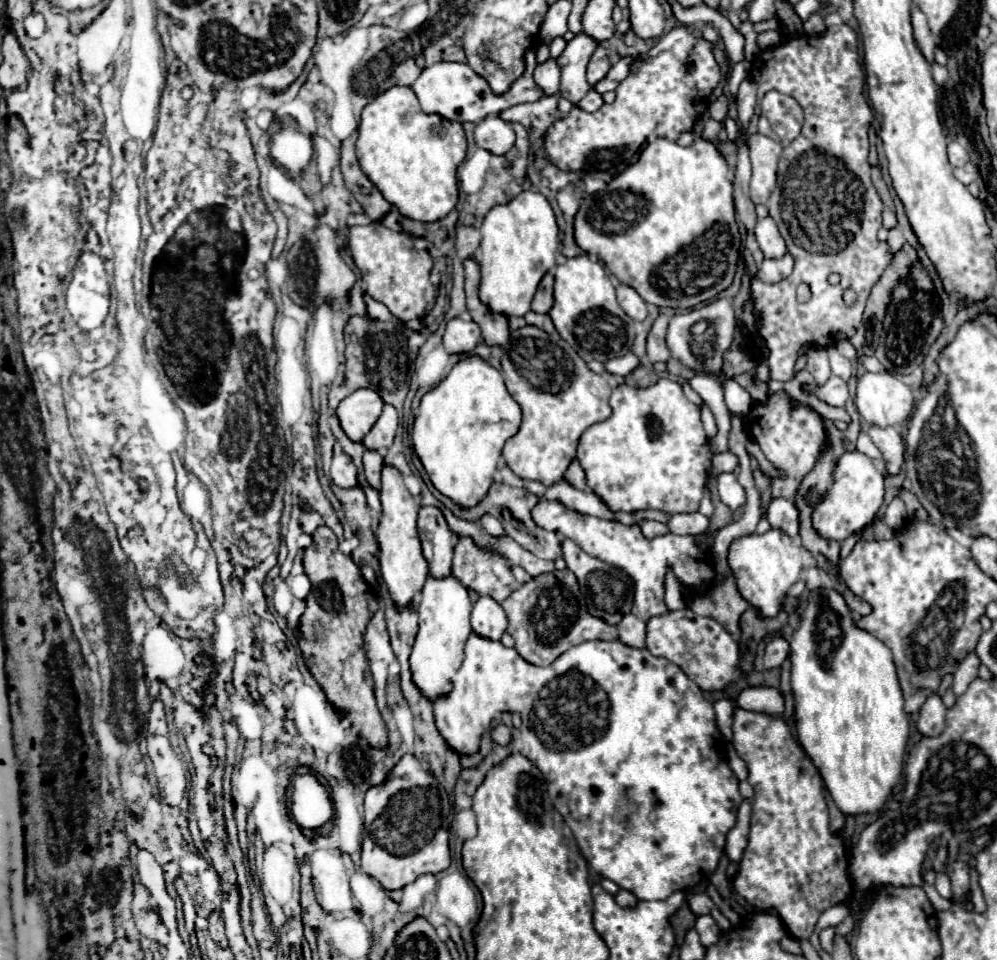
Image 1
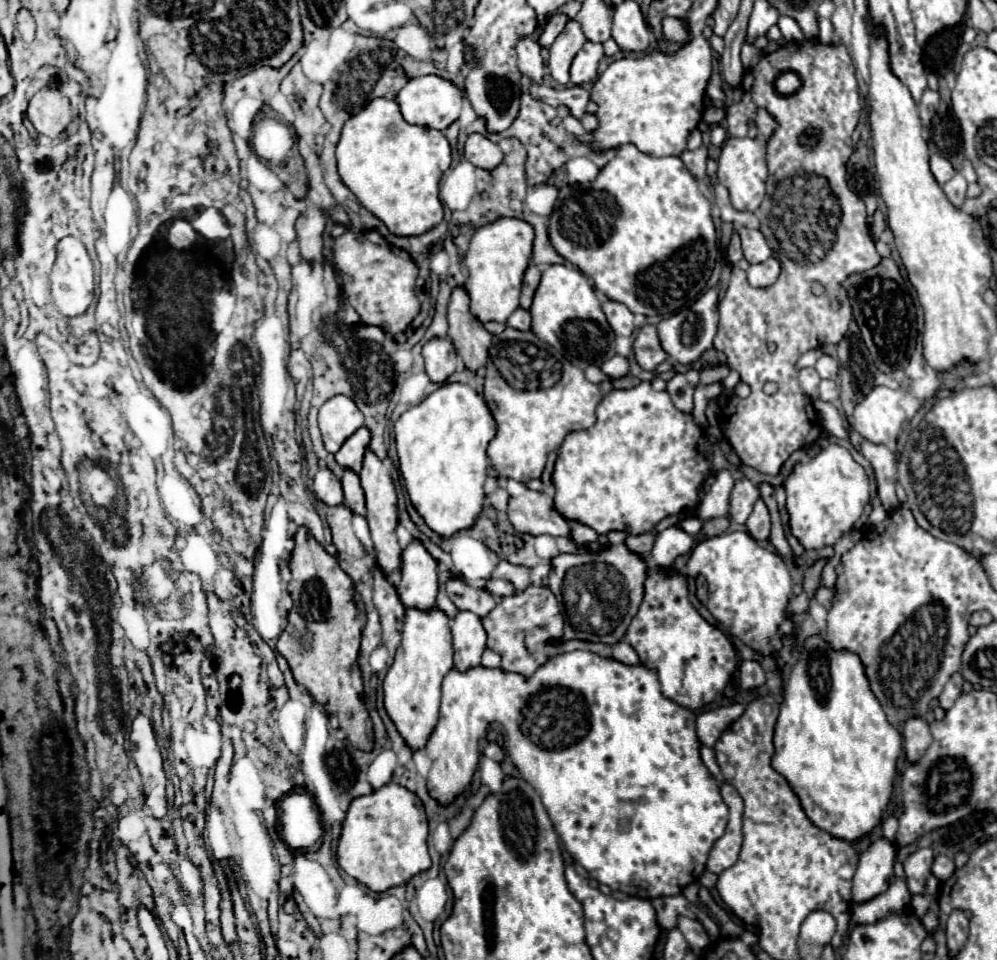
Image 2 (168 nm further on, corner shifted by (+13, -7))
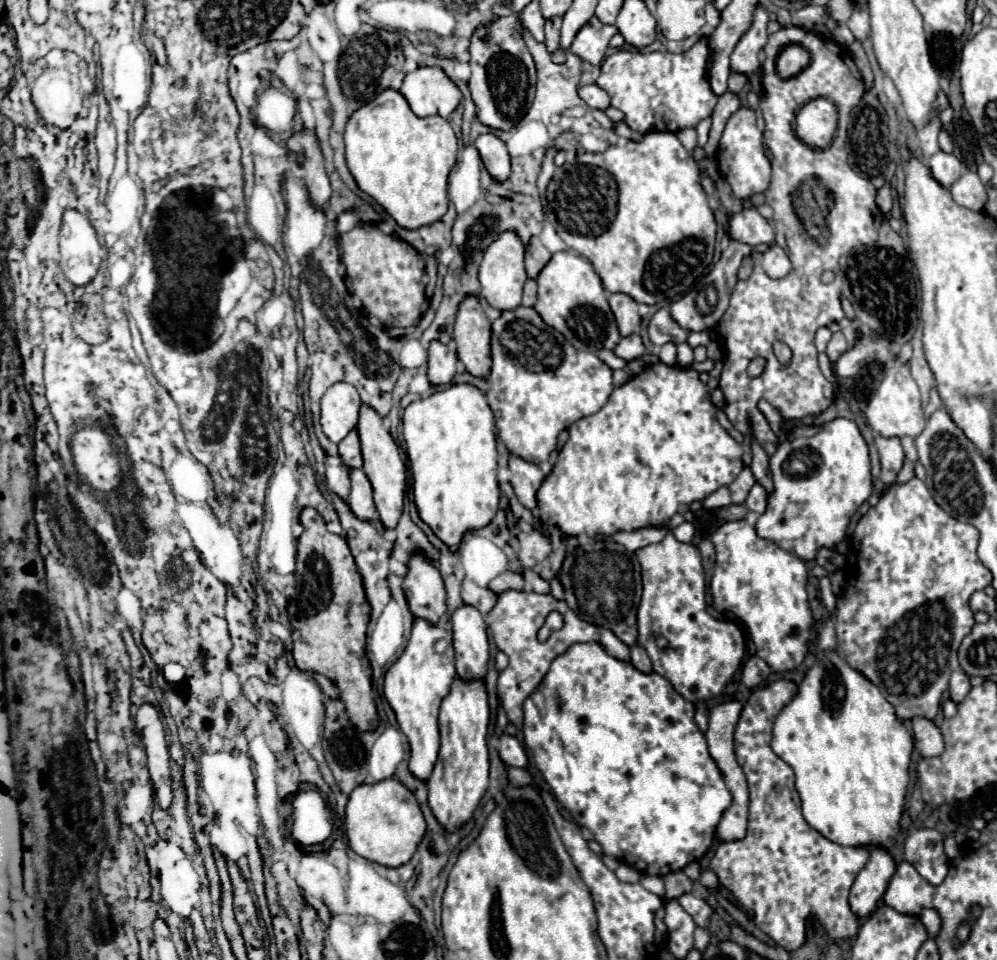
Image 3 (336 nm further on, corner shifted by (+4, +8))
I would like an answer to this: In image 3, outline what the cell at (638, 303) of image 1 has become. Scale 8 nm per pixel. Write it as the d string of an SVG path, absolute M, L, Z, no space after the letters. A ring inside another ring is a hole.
M607 294L607 300L609 300L609 306L615 314L615 320L617 320L617 326L619 326L619 332L621 336L629 336L635 332L635 328L639 326L641 318L639 318L639 304L627 296L627 294Z

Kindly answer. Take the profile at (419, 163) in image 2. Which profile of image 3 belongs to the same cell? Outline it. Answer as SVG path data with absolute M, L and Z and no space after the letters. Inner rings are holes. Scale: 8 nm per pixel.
M383 90L347 122L345 156L359 188L409 230L437 222L449 206L447 176L455 166L457 136L441 116L419 118L399 90Z

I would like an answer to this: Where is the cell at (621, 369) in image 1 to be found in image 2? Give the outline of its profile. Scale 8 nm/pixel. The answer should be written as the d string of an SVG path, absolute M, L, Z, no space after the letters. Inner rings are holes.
M614 355L612 359L608 359L604 365L602 365L602 371L612 377L612 379L618 379L618 377L624 377L628 375L628 359L622 357L622 355Z

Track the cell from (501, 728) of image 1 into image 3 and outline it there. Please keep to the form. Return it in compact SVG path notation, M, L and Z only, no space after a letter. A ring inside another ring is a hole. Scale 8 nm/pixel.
M501 734L497 750L499 750L501 760L507 766L513 766L513 768L525 768L527 766L527 752L525 752L525 748L519 744L519 740L515 736Z

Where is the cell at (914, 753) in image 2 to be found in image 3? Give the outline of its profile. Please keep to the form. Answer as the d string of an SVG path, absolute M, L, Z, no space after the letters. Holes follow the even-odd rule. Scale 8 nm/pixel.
M915 716L911 722L915 748L921 752L921 756L939 756L943 752L943 736L935 722L923 716Z

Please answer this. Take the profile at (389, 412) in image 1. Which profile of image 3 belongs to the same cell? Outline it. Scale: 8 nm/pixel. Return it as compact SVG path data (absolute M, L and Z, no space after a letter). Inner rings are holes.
M351 430L341 442L339 442L339 454L343 462L349 468L361 468L363 466L363 456L361 456L361 444L359 444L359 434Z

